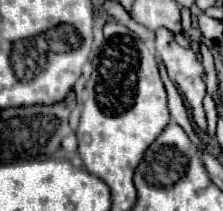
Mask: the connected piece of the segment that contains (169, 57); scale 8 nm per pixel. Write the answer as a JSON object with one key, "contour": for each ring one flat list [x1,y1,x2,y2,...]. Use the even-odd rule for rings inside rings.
{"contour":[[167,29,157,31,155,49,159,57,163,59,171,81,177,85,177,89,189,103,191,119,195,127,201,133,205,133,207,119,205,119,205,109,203,109,203,97,207,91,205,91,205,81,203,81,203,65,197,61,195,51,181,47,173,39,173,33,169,33]]}

